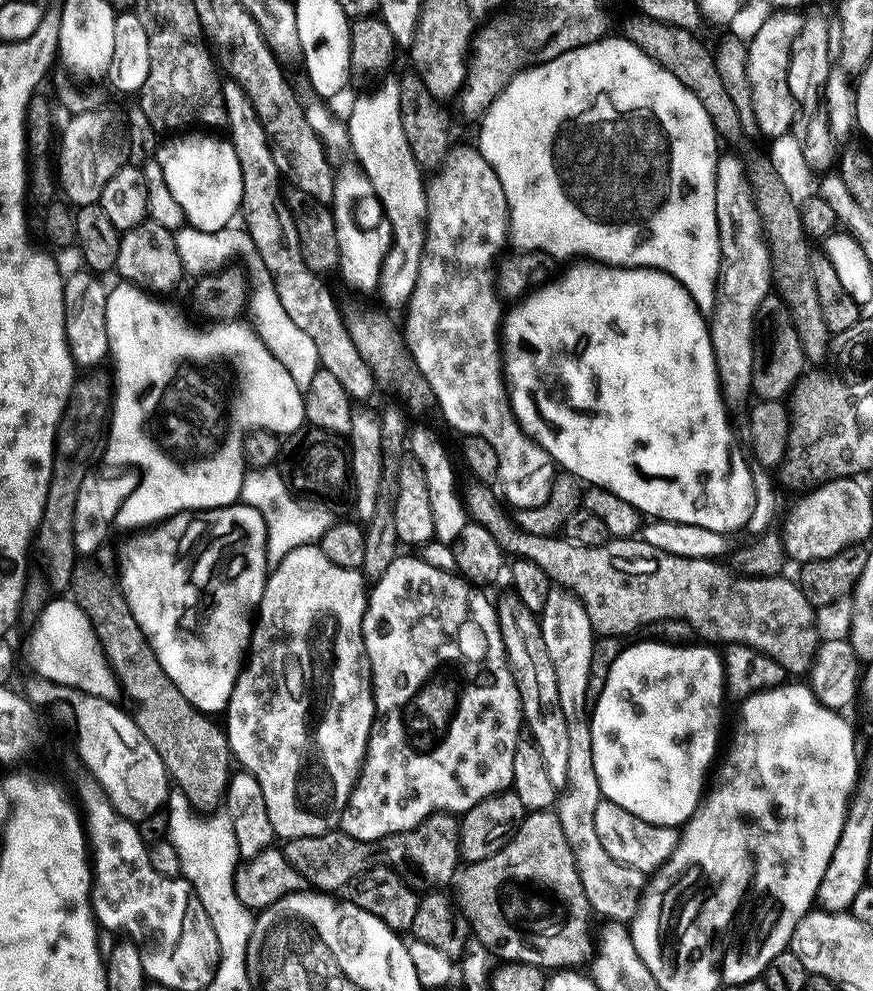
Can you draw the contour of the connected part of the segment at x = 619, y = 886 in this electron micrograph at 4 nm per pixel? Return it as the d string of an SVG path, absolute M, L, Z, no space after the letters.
M578 704L576 708L571 707L566 711L566 730L570 737L568 786L559 797L554 811L558 820L562 822L562 830L566 830L566 840L574 850L578 872L582 878L582 888L586 890L586 898L593 913L597 917L605 916L605 921L624 926L635 920L640 913L642 901L646 896L646 873L634 870L630 866L622 866L622 862L610 858L610 854L606 854L606 849L602 847L597 832L594 831L594 810L598 810L598 802L602 797L598 786L598 774L594 770L589 709Z

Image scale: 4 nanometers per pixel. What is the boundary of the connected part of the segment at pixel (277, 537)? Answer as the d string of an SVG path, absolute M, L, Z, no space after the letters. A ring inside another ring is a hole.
M272 468L245 471L240 500L262 514L262 522L266 526L266 558L272 566L280 564L290 550L316 544L334 523L332 509L298 498L297 493L288 487L283 471Z

